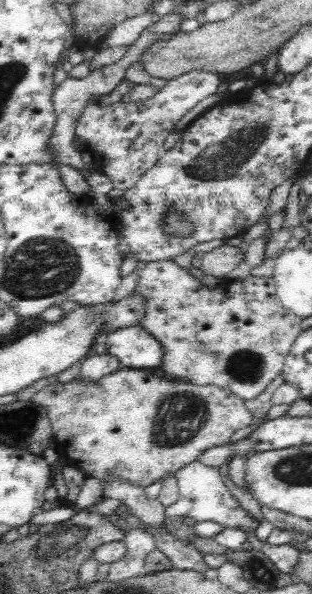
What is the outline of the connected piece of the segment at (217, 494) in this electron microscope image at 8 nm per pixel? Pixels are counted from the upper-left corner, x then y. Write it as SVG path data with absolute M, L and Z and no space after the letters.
M199 459L186 462L184 466L178 468L176 472L176 484L179 490L178 500L172 506L164 508L165 518L174 519L176 516L190 516L197 522L202 520L212 520L221 526L228 528L247 528L254 531L258 526L258 521L253 520L240 508L236 499L230 495L230 491L222 481L219 468L202 464Z

